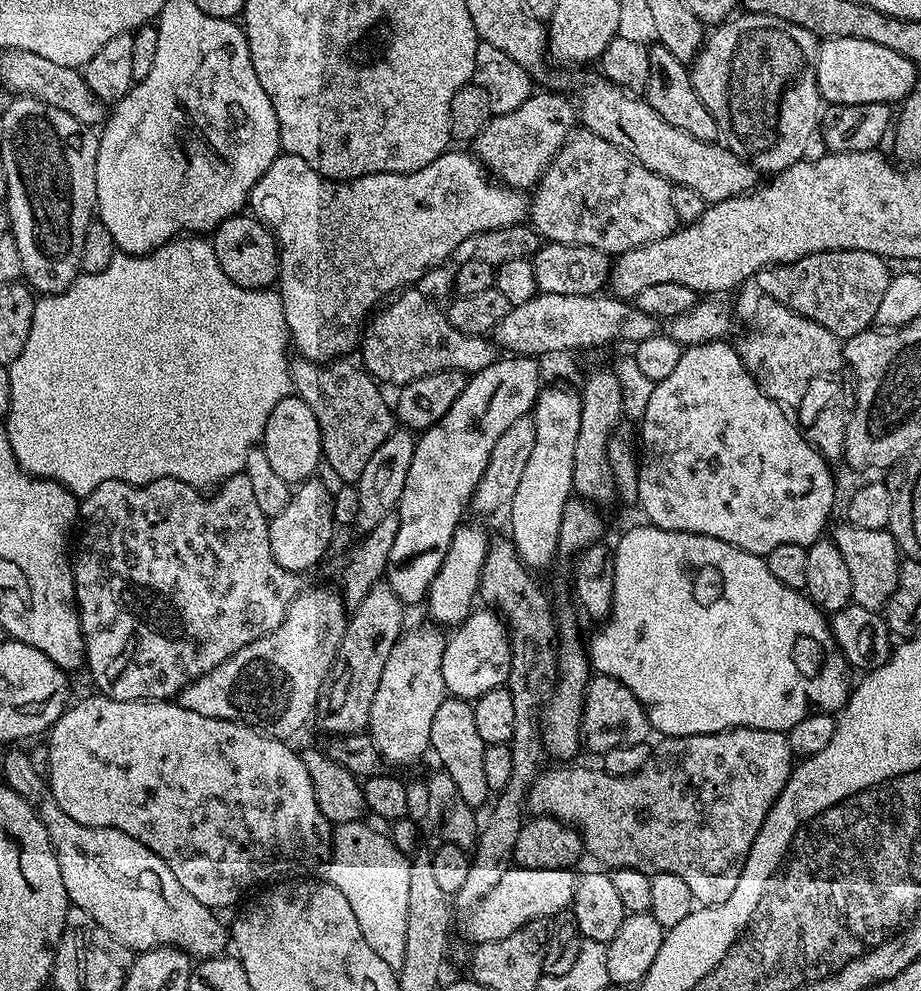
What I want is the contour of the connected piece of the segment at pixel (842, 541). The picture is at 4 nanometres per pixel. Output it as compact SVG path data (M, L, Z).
M841 522L836 529L834 528L830 532L831 539L836 541L838 550L842 550L846 570L850 570L852 603L873 610L883 609L898 586L902 559L900 545L896 544L895 538L887 528L862 530L862 526L854 526L847 522Z

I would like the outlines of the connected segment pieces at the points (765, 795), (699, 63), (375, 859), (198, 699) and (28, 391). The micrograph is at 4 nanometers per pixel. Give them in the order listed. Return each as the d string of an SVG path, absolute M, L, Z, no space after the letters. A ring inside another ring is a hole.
M729 728L726 732L711 732L697 736L670 736L659 742L660 745L657 743L653 747L652 757L646 762L646 766L642 766L642 770L629 776L611 776L599 767L596 769L556 766L560 768L550 769L551 767L549 767L547 770L541 771L528 791L527 811L532 816L552 816L564 824L571 824L584 839L585 853L589 857L592 855L600 863L597 865L603 866L605 869L633 868L642 870L651 877L655 876L657 872L678 874L678 878L682 878L682 882L686 882L686 886L690 886L692 899L697 905L707 906L726 902L726 898L730 898L730 894L734 894L734 886L738 886L738 878L746 866L746 858L754 846L754 838L758 838L758 830L762 830L762 822L766 822L766 818L772 813L772 807L778 794L782 794L786 782L792 777L794 757L788 745L787 735L761 728Z
M745 11L744 16L740 15L733 15L731 18L715 25L707 33L705 42L700 47L700 53L690 64L692 85L698 94L698 98L702 98L702 106L706 106L706 110L710 110L710 115L713 116L714 122L720 131L720 140L724 147L731 150L738 158L745 160L747 164L751 164L757 173L764 174L764 172L768 172L767 174L775 174L786 170L794 162L805 159L807 152L804 151L807 150L812 136L814 140L817 135L818 125L822 119L822 101L818 90L818 82L816 81L816 59L820 53L820 44L818 43L818 37L813 32L806 30L802 26L794 26L794 22L786 22L777 16L767 16L757 12Z
M363 819L355 820L354 822L346 822L345 824L337 824L332 830L332 858L326 865L327 883L332 884L338 890L342 890L346 902L350 902L350 910L354 910L354 918L358 918L358 927L362 930L362 938L366 938L366 942L370 942L370 950L374 950L374 954L378 954L378 958L382 958L382 962L386 962L386 966L390 966L394 970L399 970L406 962L406 918L410 914L410 860L407 855L404 855L398 850L391 835L379 832L376 828L371 828L370 825L364 824Z
M312 588L301 591L296 597L296 601L288 607L288 617L278 626L278 630L274 630L270 634L266 634L262 638L258 638L254 642L250 642L246 646L242 646L242 650L238 650L238 654L234 654L230 658L226 658L226 662L222 662L214 670L210 670L204 676L200 676L197 680L186 685L180 691L178 702L186 710L194 710L194 714L206 714L206 718L218 718L219 720L235 720L241 724L247 724L249 728L257 729L264 733L265 736L275 736L277 740L287 741L288 736L292 736L295 732L300 732L304 728L304 723L313 716L317 711L316 703L320 700L320 691L324 688L324 683L328 680L328 671L332 668L332 663L336 660L336 655L341 655L342 645L344 644L344 628L348 624L349 613L346 611L344 597L339 591L336 592L332 588Z
M185 234L144 256L117 254L106 270L98 274L84 272L64 292L41 295L37 299L30 338L26 338L22 354L11 357L8 364L12 408L6 417L6 427L14 458L29 476L57 480L77 498L89 496L107 480L142 485L162 478L174 478L198 490L207 489L204 488L207 484L219 486L231 476L243 473L248 451L261 443L270 410L274 410L280 399L293 391L292 376L288 372L290 360L284 357L287 352L290 352L290 337L279 291L271 287L243 288L226 278L226 270L222 270L211 243L203 235ZM160 352L168 352L168 356L164 356L164 368L160 368ZM176 352L252 352L252 356L264 356L264 364L252 364L252 372L256 372L256 380L252 380L252 396L248 396L244 388L228 388L228 392L220 392L220 388L188 388L188 392L184 392L184 388L172 388L172 384L168 384L168 376L176 376L176 372L188 372L188 376L192 376L196 368L192 368L192 356L176 356ZM172 360L188 360L188 364L172 364ZM116 380L120 380L120 384L136 384L136 388L116 388Z

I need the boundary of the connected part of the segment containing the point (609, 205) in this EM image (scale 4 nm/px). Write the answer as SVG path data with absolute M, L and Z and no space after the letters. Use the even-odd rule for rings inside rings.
M576 130L531 193L530 224L545 241L553 244L590 246L609 254L629 252L644 244L658 242L658 238L666 238L676 231L678 221L674 214L672 190L673 185L657 172L646 170L646 166L618 150L618 146L606 142L606 138L587 130Z

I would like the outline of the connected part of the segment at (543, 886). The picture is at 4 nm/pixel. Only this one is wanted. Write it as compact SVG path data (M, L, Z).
M513 866L502 874L502 882L478 902L472 911L463 917L464 932L473 945L498 942L498 938L510 938L522 926L535 920L559 917L571 909L576 899L578 876L571 868L558 870L530 870Z

